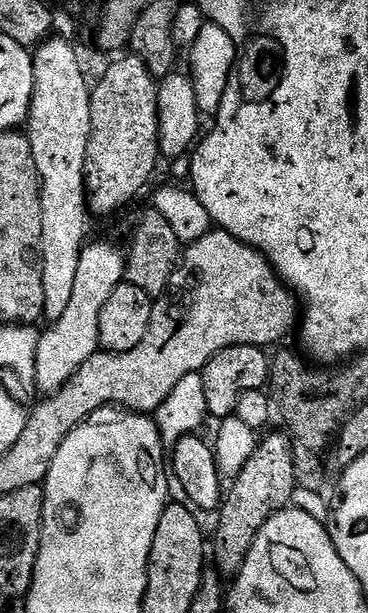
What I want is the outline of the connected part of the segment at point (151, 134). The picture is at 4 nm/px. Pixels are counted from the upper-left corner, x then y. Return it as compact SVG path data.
M123 54L115 60L107 68L107 73L100 78L99 81L94 81L91 88L91 129L89 130L89 146L85 154L85 186L87 188L87 206L92 213L95 212L99 216L111 216L114 212L119 212L147 183L151 180L151 175L155 172L155 163L160 163L161 157L159 154L159 111L157 110L157 94L159 86L157 77L147 69L147 63L137 55Z

